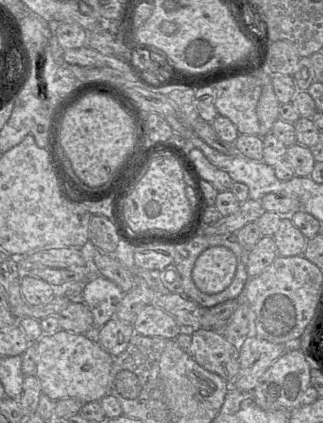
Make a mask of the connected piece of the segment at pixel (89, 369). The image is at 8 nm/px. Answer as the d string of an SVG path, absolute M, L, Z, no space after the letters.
M60 329L53 334L43 334L36 344L35 376L42 393L50 399L77 398L88 403L100 401L109 393L113 356L92 337L92 332L76 334Z

